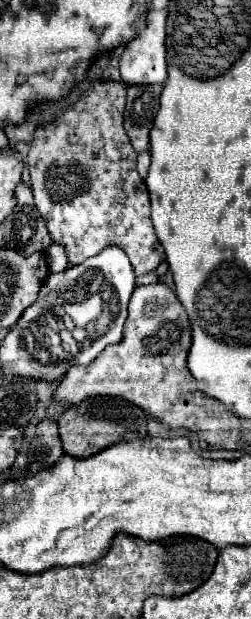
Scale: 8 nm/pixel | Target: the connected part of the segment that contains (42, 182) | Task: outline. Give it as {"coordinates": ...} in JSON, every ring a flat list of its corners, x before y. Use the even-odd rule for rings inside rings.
{"coordinates":[[95,82,93,88,89,88,53,124,37,128,35,140,27,156,27,164,31,170,31,190,35,206,41,218,45,220,53,242,59,242,67,248,69,264,81,264,105,246,115,244,125,250,135,274,141,276,155,270,157,264,165,258,165,252,151,224,149,194,145,182,141,180,135,168,137,152,123,128,125,92,127,86,121,82]]}

